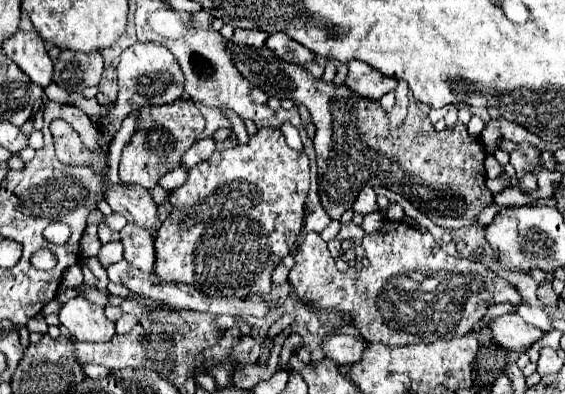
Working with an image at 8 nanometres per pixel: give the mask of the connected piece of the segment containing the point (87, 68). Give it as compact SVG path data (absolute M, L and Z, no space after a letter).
M63 50L55 62L53 82L67 92L81 92L87 86L97 86L103 74L101 52L71 52Z

